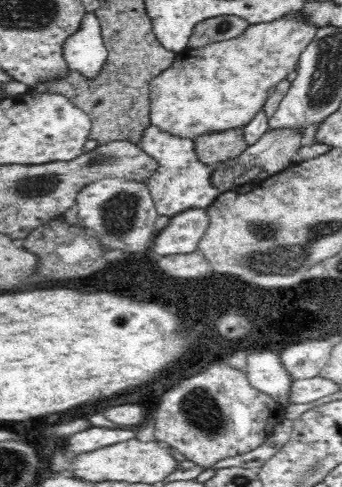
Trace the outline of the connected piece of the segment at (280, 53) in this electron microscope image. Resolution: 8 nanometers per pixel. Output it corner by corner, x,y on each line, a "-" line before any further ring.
280,19
250,25
242,35
231,40
210,43
177,53
174,64
150,81
150,125
169,135
196,140
206,134
222,134
228,130
244,128
258,111
263,110
266,99
275,86
296,71
303,50
316,38
320,27
299,21

